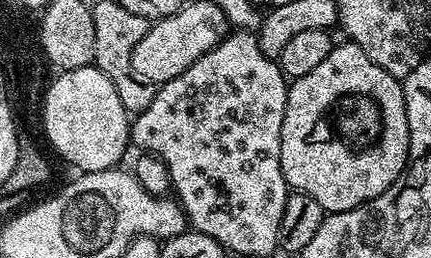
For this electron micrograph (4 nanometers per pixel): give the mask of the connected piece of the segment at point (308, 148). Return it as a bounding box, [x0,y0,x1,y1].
[280,43,410,214]

